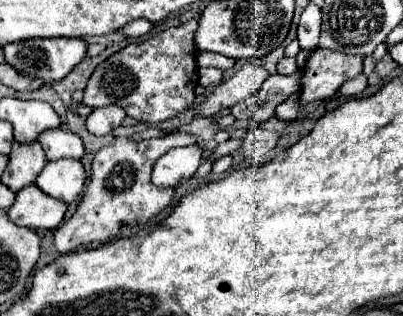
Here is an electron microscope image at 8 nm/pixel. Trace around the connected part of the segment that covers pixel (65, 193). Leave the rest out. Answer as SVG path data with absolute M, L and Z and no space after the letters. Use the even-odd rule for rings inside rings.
M76 159L48 161L36 179L36 185L46 195L60 199L64 203L72 203L76 197L80 197L84 191L84 183L84 167Z

